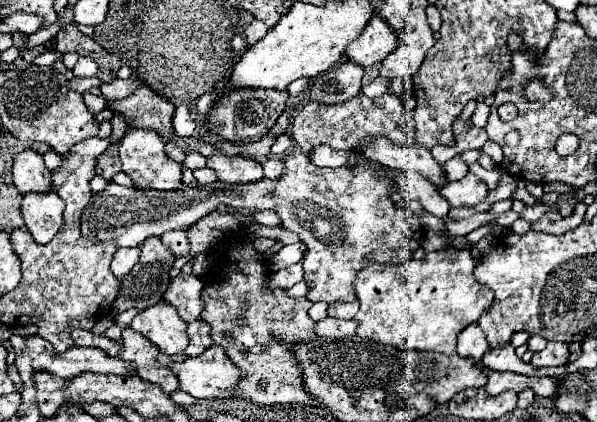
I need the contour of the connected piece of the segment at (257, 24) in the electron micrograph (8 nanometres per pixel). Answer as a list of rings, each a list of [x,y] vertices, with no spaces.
[[[253,20],[249,26],[247,26],[247,32],[245,32],[245,38],[247,38],[247,48],[251,48],[255,42],[259,42],[261,38],[265,38],[267,34],[267,26],[261,24],[261,20]]]

